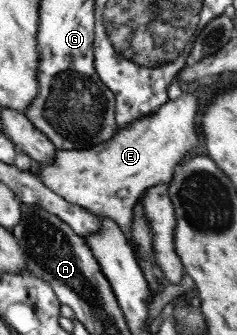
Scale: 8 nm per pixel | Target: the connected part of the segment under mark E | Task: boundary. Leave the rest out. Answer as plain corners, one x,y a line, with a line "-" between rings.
183,91
180,97
171,99
152,115
141,117
128,127
120,127
111,140
92,149
58,150
53,164
39,163
37,176
68,201
85,207
94,215
115,219
136,251
137,245
131,239
135,205
148,188
169,183
180,161
178,157
194,149
198,143
198,133
194,129
198,113
198,103
192,92

